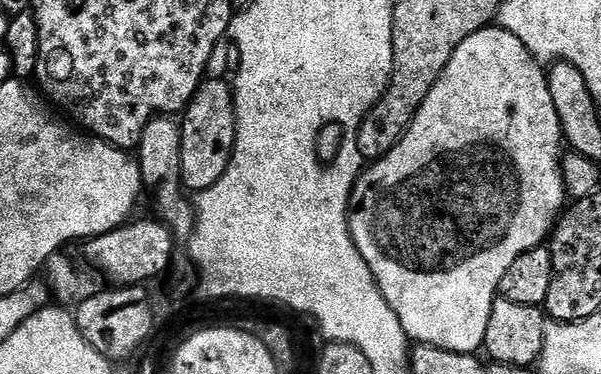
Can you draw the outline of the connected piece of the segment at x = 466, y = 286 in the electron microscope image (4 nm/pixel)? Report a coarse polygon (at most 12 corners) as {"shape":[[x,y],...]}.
{"shape":[[466,36],[356,182],[413,343],[476,354],[566,206],[545,67]]}

